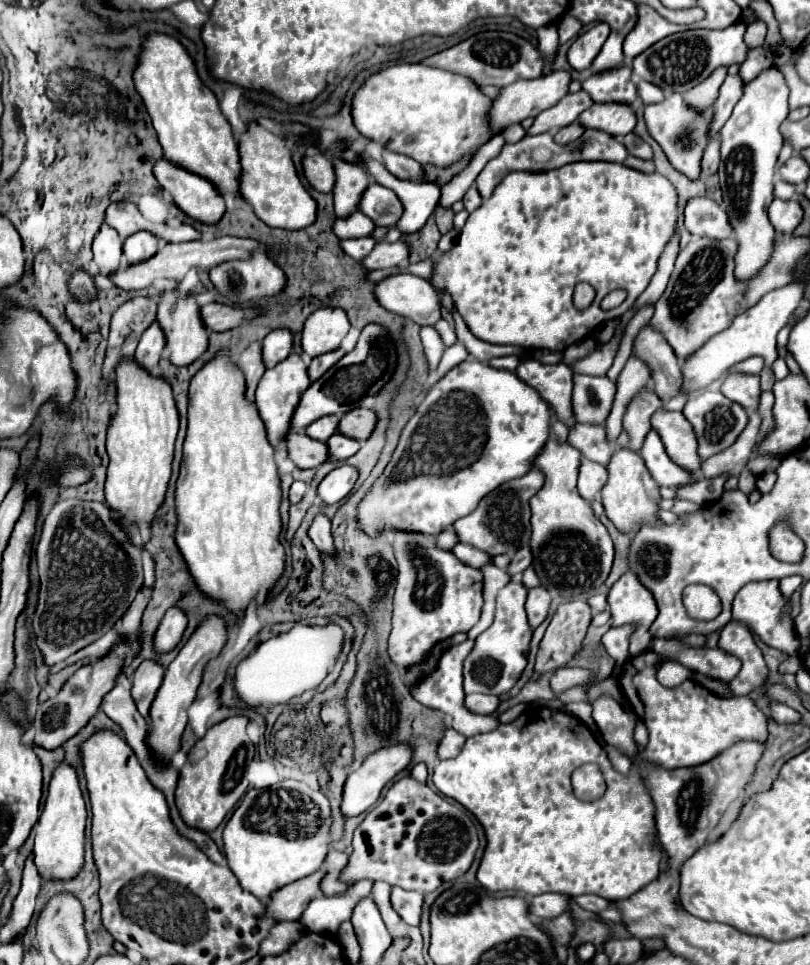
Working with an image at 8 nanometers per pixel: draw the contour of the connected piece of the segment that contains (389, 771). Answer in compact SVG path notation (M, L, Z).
M391 744L391 748L379 748L379 752L373 752L357 770L353 770L345 782L345 790L343 790L343 804L341 810L345 816L357 816L361 812L365 812L367 808L371 808L383 786L393 780L401 770L405 770L411 764L411 744Z

